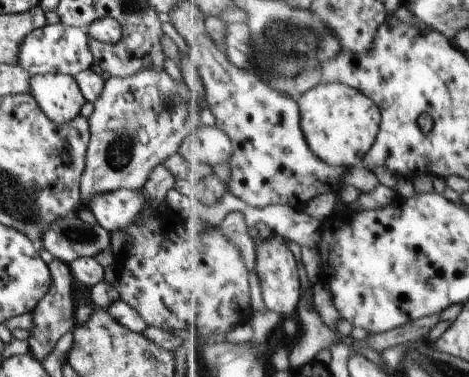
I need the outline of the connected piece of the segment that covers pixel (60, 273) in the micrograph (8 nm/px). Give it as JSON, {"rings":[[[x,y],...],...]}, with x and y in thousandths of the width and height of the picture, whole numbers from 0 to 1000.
{"rings":[[[113,690],[100,703],[107,727],[107,751],[94,785],[81,796],[72,820],[64,828],[66,865],[55,902],[62,923],[62,939],[81,955],[94,955],[94,944],[115,923],[115,912],[132,886],[151,881],[162,865],[160,814],[156,806],[156,759],[154,732],[145,706],[128,690]]]}

